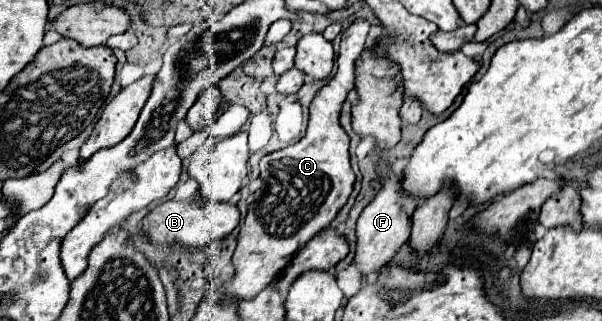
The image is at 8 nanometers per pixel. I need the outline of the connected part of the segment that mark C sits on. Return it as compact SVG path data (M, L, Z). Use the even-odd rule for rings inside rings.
M355 18L341 34L341 48L337 58L337 74L329 80L311 102L311 118L305 138L299 142L271 152L261 158L263 186L253 194L245 222L239 230L237 250L233 254L235 276L223 292L225 304L251 300L265 286L269 286L293 260L293 256L345 206L355 174L349 166L349 136L339 126L339 110L347 92L355 86L355 62L367 46L369 20Z

